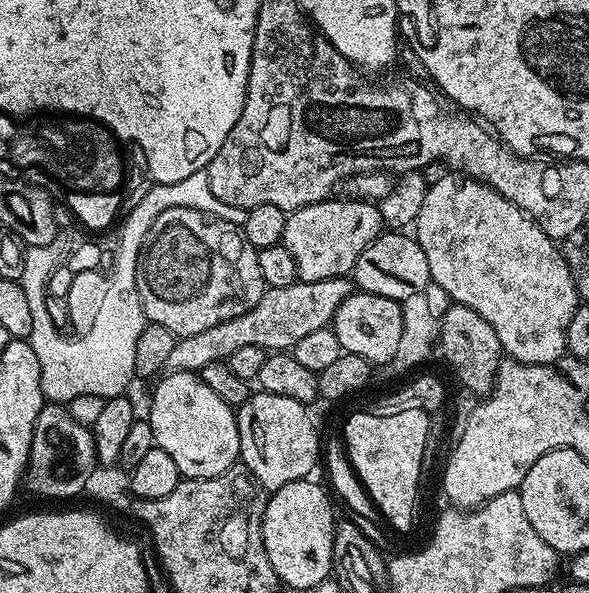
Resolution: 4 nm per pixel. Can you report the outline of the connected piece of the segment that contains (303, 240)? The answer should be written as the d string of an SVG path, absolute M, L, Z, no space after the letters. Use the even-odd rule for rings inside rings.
M329 199L288 213L282 244L294 255L296 276L301 281L348 277L355 270L358 255L385 228L379 204L371 200Z

